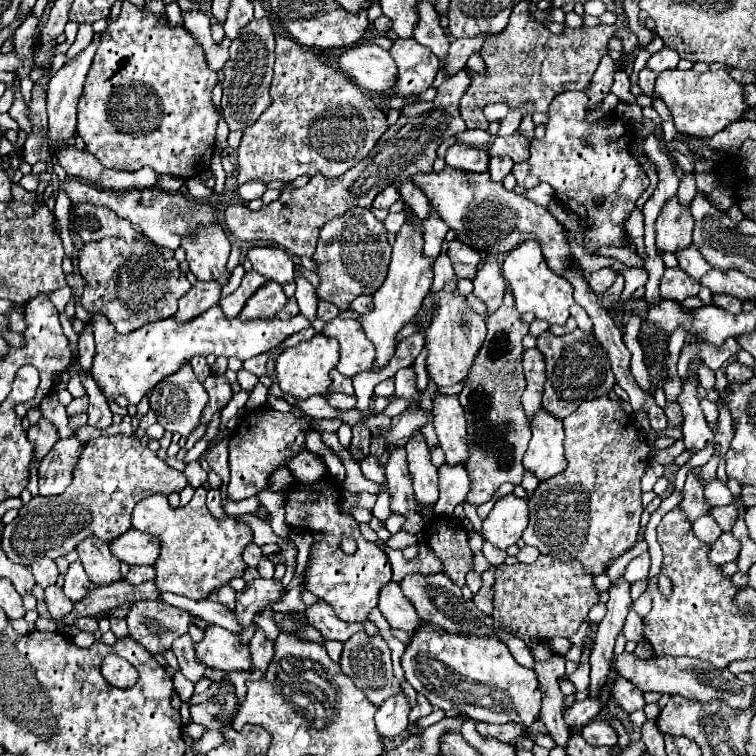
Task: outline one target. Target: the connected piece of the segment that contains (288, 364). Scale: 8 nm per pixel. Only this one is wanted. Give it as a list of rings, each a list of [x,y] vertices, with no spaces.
[[[315,334],[311,340],[301,342],[299,346],[287,348],[279,360],[277,360],[277,378],[279,386],[283,392],[293,394],[299,400],[305,400],[313,394],[323,394],[331,386],[331,376],[329,372],[337,366],[339,360],[339,348],[337,340],[325,336],[325,334]]]

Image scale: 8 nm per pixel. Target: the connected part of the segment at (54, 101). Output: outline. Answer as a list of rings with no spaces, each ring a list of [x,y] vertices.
[[[95,34],[93,42],[81,54],[77,54],[75,58],[69,58],[65,62],[65,66],[59,72],[55,72],[55,76],[49,82],[47,112],[49,112],[49,140],[53,144],[63,144],[75,134],[75,126],[77,126],[77,110],[75,110],[77,108],[77,96],[81,96],[81,88],[83,88],[83,82],[87,78],[87,72],[89,72],[89,66],[93,62],[93,56],[97,52],[99,38],[101,38],[101,34]]]

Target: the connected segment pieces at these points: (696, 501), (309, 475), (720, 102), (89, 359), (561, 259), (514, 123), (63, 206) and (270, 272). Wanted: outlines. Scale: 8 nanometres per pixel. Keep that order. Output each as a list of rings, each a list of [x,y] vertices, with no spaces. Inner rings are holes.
[[[691,468],[689,470],[687,480],[685,480],[685,488],[683,488],[683,502],[679,504],[679,508],[687,514],[689,522],[693,522],[695,518],[699,518],[701,515],[709,514],[713,508],[705,502],[705,496],[703,496],[705,486],[701,484],[699,470],[701,468]]]
[[[303,450],[299,452],[293,460],[291,460],[291,472],[293,476],[303,482],[303,484],[313,484],[317,482],[319,478],[325,478],[327,472],[325,472],[325,464],[321,462],[319,456],[315,456],[313,452],[309,450]]]
[[[667,70],[657,76],[655,92],[661,94],[663,102],[671,110],[675,130],[693,138],[711,138],[725,130],[731,122],[743,120],[745,112],[749,110],[743,96],[743,84],[733,80],[727,70],[709,70],[705,74],[697,74],[693,70]]]
[[[87,324],[83,334],[79,336],[79,364],[85,374],[91,376],[91,366],[93,366],[93,356],[95,356],[95,342],[93,342],[93,326]]]
[[[445,166],[441,172],[417,172],[411,182],[429,198],[431,208],[439,212],[441,220],[445,220],[463,244],[497,256],[509,254],[525,240],[537,240],[549,268],[555,274],[563,274],[569,266],[571,246],[567,242],[565,228],[549,214],[547,208],[505,190],[501,182],[493,182],[487,172],[475,174]]]
[[[519,108],[509,110],[509,114],[501,120],[497,136],[511,136],[511,134],[515,134],[515,130],[519,128],[519,122],[521,122],[521,110]]]
[[[59,190],[57,204],[55,204],[55,218],[61,226],[61,238],[63,238],[63,246],[65,246],[67,256],[73,254],[73,242],[71,242],[71,234],[69,234],[69,210],[71,210],[69,196],[63,190]]]
[[[255,246],[255,248],[249,248],[247,258],[251,260],[253,270],[269,280],[285,284],[295,278],[293,276],[293,268],[295,268],[293,258],[281,248]]]

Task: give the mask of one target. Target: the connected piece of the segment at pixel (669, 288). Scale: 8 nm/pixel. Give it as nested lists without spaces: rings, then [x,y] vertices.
[[[679,266],[667,268],[661,278],[661,296],[667,300],[685,300],[689,296],[697,296],[699,288],[701,286],[687,272],[681,272]]]

